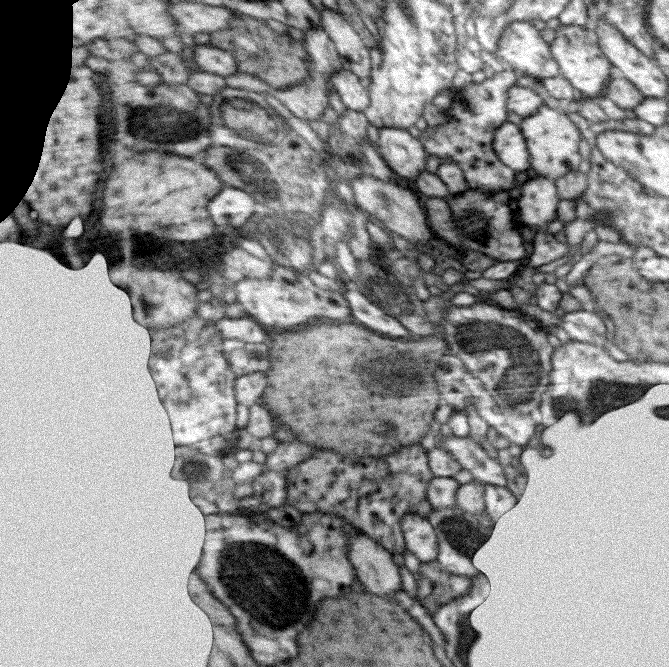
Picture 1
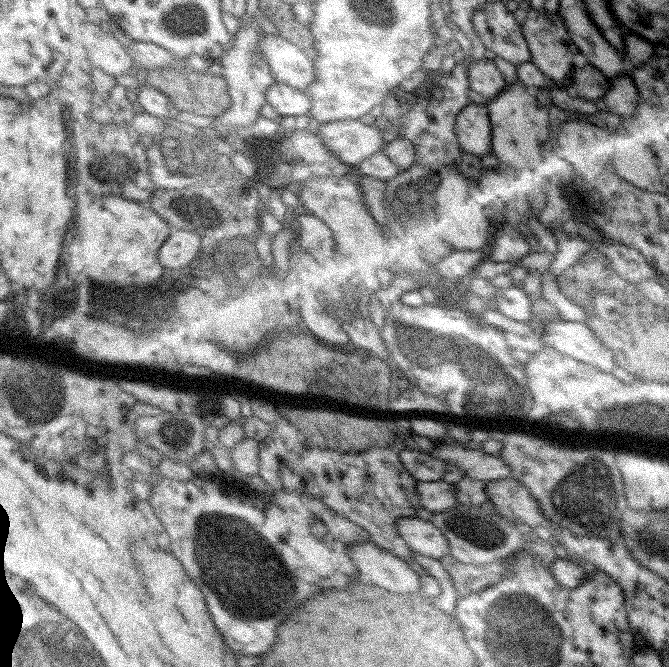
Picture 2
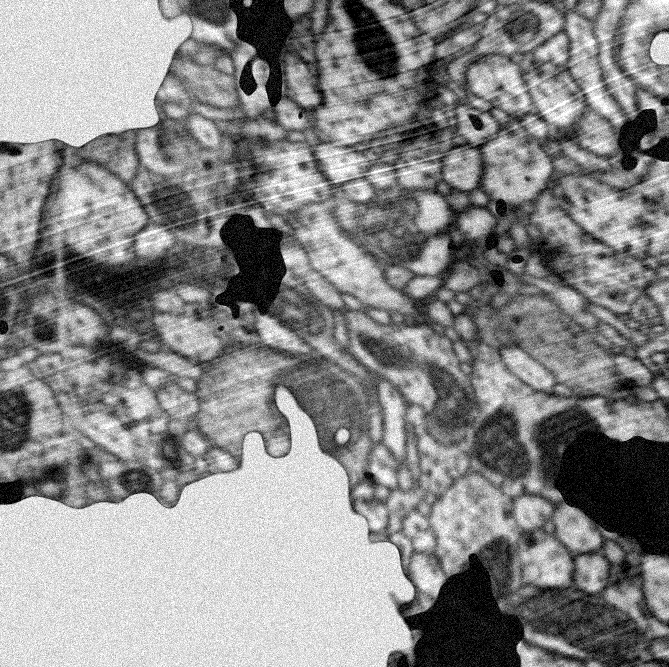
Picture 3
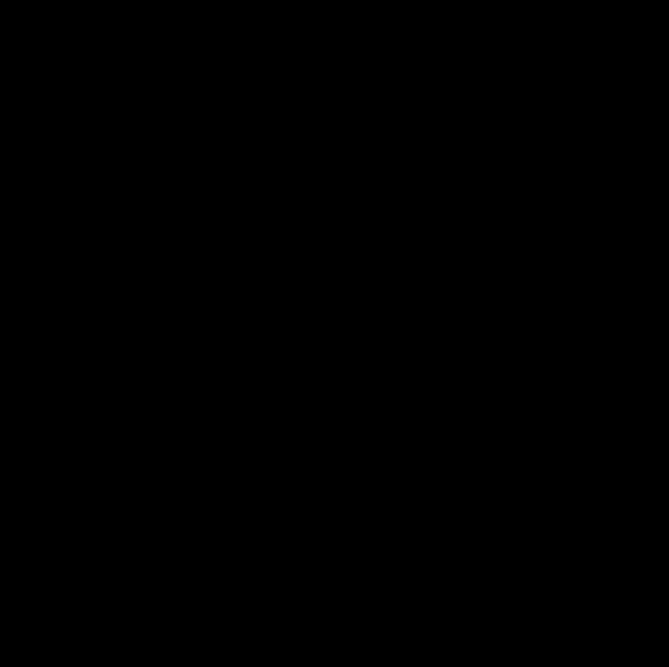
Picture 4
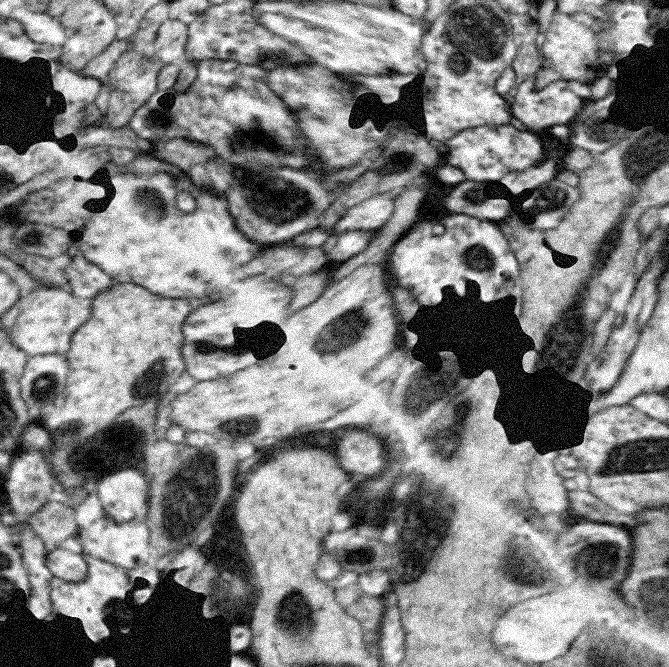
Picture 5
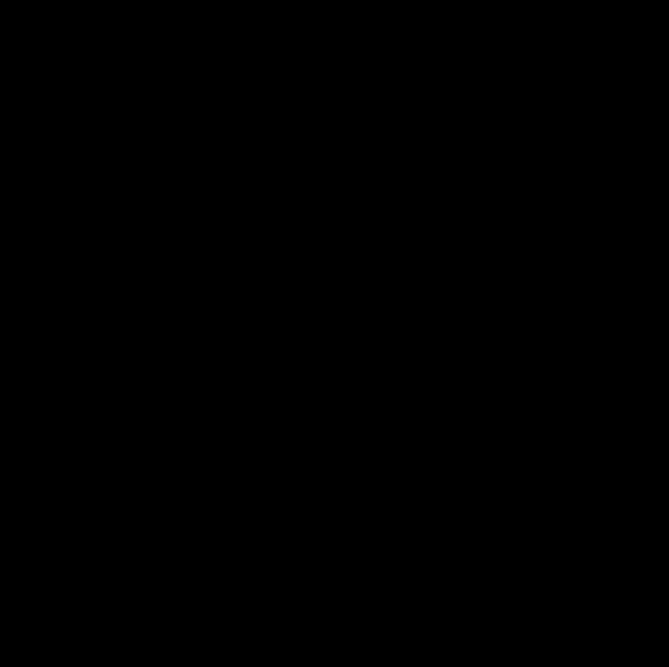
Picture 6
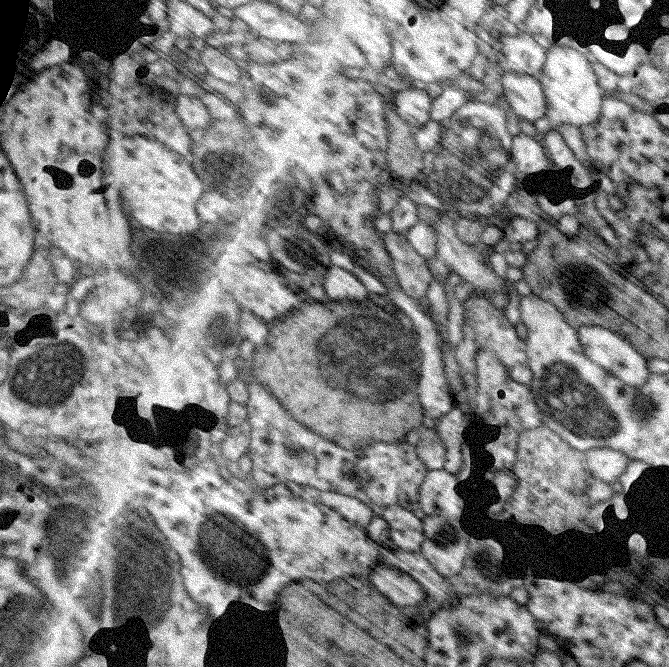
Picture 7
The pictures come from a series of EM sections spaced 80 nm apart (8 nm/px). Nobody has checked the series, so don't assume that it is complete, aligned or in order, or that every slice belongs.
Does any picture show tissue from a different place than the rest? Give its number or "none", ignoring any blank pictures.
5

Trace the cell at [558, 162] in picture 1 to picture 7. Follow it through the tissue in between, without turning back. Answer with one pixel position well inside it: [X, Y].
[575, 94]

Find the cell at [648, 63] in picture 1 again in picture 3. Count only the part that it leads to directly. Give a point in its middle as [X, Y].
[585, 48]

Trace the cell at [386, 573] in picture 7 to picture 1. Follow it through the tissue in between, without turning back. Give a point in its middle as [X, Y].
[375, 568]

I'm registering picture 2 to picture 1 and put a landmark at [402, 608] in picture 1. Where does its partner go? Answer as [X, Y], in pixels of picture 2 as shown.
[419, 599]

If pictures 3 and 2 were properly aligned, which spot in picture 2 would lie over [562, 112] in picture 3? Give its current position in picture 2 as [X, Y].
[556, 63]

